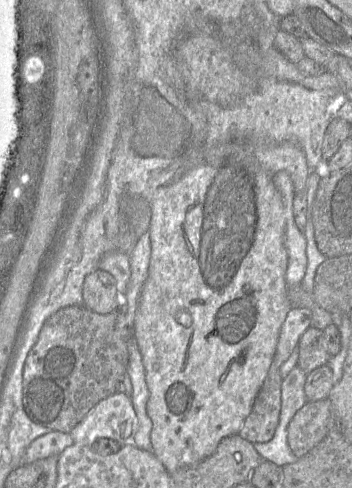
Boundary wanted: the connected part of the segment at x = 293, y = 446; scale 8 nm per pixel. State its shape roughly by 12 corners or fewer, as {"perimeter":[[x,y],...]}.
{"perimeter":[[328,399],[307,402],[288,425],[301,458],[328,435]]}

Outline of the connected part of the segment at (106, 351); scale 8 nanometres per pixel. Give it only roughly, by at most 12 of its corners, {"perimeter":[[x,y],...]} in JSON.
{"perimeter":[[67,307],[24,365],[23,406],[71,434],[121,391],[131,327]]}

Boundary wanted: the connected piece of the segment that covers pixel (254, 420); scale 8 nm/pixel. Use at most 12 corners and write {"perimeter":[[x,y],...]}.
{"perimeter":[[268,372],[238,433],[251,443],[273,439],[280,420],[283,380]]}

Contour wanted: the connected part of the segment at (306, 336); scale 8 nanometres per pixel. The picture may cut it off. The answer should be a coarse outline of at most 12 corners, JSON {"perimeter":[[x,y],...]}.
{"perimeter":[[310,326],[298,345],[306,374],[327,365],[323,331]]}

